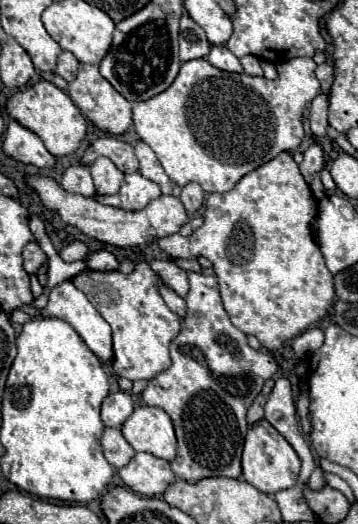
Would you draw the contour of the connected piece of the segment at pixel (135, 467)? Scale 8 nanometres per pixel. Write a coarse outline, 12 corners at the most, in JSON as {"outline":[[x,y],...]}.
{"outline":[[136,453],[118,475],[130,491],[162,495],[176,481],[170,463]]}

